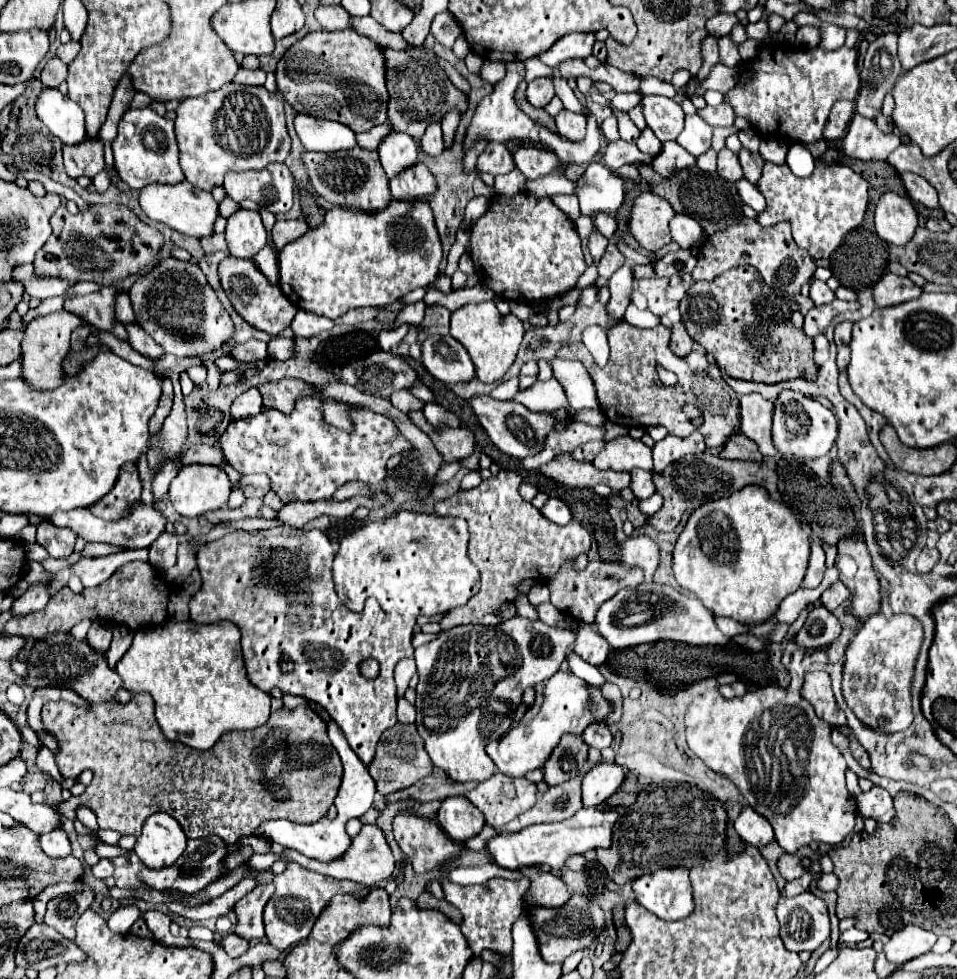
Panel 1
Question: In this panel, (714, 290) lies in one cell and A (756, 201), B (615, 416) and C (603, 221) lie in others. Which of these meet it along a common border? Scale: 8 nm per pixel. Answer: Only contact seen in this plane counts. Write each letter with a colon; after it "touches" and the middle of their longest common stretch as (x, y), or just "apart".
A: apart
B: touches (709, 357)
C: apart

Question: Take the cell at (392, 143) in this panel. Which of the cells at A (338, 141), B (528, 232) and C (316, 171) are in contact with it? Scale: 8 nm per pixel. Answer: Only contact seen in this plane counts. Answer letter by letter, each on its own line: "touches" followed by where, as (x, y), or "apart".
A: apart
B: apart
C: touches (381, 164)

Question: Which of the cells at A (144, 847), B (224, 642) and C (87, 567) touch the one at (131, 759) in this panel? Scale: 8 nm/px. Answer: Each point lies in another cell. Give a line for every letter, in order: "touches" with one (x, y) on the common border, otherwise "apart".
A: touches (168, 814)
B: touches (187, 744)
C: apart

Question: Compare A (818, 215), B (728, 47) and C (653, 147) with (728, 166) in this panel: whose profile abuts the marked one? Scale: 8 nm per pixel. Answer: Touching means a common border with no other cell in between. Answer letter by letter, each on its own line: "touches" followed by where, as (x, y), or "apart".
A: apart
B: apart
C: apart

